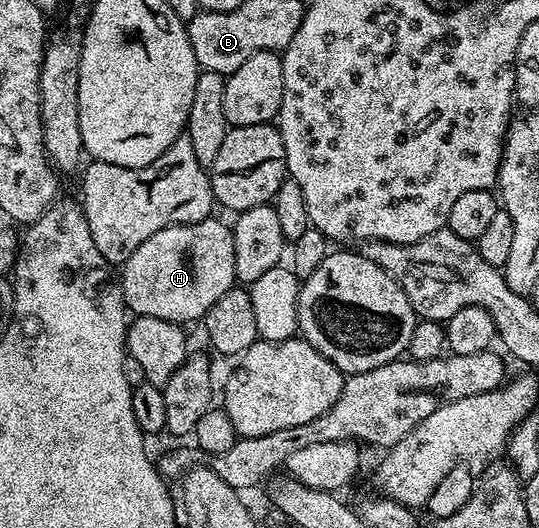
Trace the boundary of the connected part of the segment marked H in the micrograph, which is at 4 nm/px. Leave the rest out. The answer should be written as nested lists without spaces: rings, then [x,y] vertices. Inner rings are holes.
[[[210,215],[205,220],[199,223],[191,223],[190,225],[172,225],[169,228],[164,228],[162,231],[157,231],[151,235],[146,242],[141,243],[139,247],[132,252],[125,264],[120,266],[119,269],[119,284],[121,287],[121,295],[125,299],[126,308],[136,316],[151,317],[167,319],[168,321],[175,322],[180,325],[187,324],[187,321],[197,321],[204,318],[205,313],[215,305],[227,293],[229,289],[234,288],[236,284],[235,273],[235,249],[234,249],[234,235],[232,228],[221,221],[216,221],[216,216]]]

